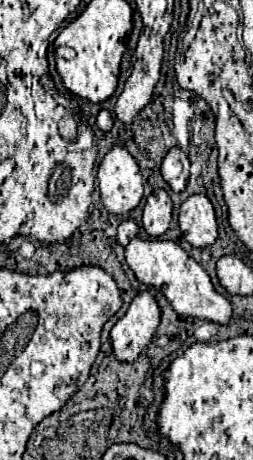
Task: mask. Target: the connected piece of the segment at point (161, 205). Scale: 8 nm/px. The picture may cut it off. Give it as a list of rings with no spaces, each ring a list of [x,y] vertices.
[[[156,188],[144,204],[142,226],[150,236],[162,236],[172,222],[172,200],[166,190]]]

